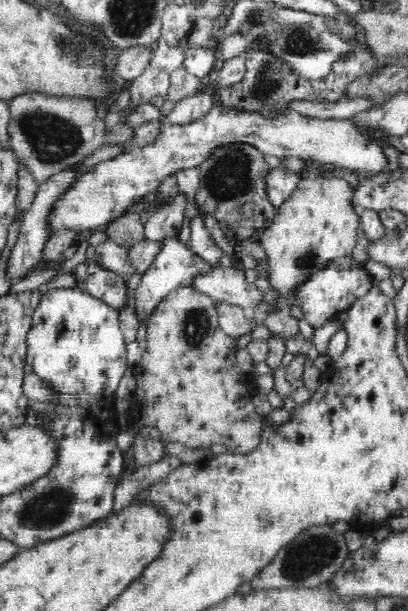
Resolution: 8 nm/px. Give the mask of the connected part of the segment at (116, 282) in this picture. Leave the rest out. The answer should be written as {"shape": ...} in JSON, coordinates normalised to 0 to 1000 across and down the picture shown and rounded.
{"shape":[[[206,427],[184,439],[186,471],[250,491],[260,499],[301,506],[311,486],[309,452],[272,447],[235,427]]]}

